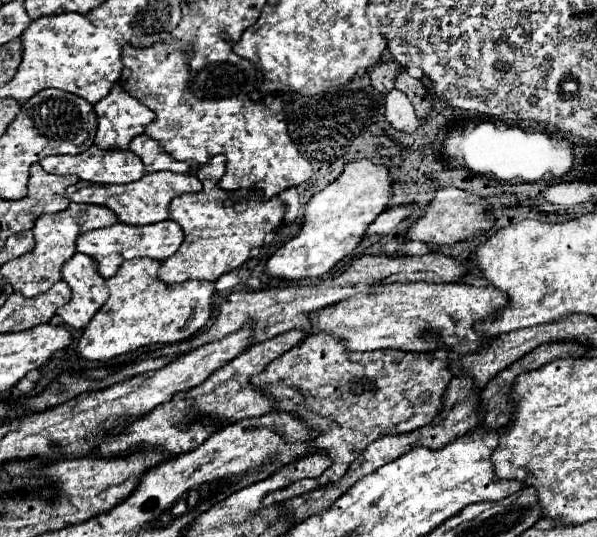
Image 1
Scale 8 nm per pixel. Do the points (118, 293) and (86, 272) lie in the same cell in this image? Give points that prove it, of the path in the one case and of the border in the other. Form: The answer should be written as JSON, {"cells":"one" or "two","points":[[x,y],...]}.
{"cells":"two","points":[[83,329],[85,329],[85,326],[89,324],[91,318],[101,309],[101,306],[109,297],[109,289],[105,284],[105,279]]}

